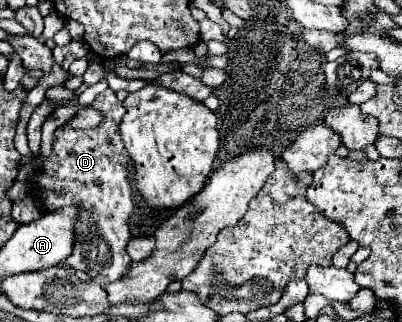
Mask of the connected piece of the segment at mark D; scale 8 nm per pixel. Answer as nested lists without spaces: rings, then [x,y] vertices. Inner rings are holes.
[[[105,89],[101,95],[97,95],[91,107],[103,115],[99,127],[73,129],[71,123],[57,127],[53,133],[55,139],[51,155],[47,159],[41,155],[31,157],[35,173],[27,179],[27,183],[31,187],[31,197],[39,199],[45,211],[51,213],[71,205],[79,209],[73,251],[67,259],[63,259],[61,265],[83,271],[91,275],[101,287],[105,287],[107,283],[119,281],[131,265],[125,247],[131,237],[129,217],[133,211],[133,201],[127,171],[129,157],[119,137],[119,123],[125,115],[125,107],[111,89]]]

